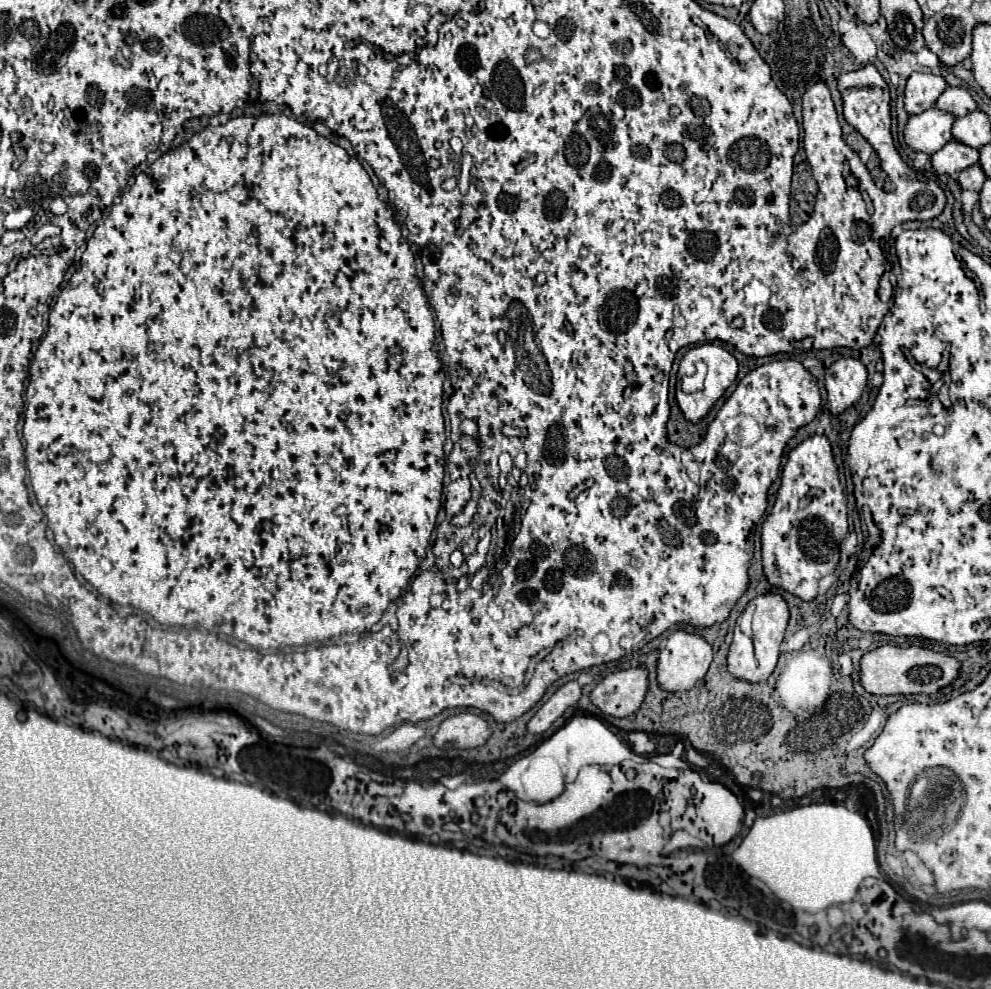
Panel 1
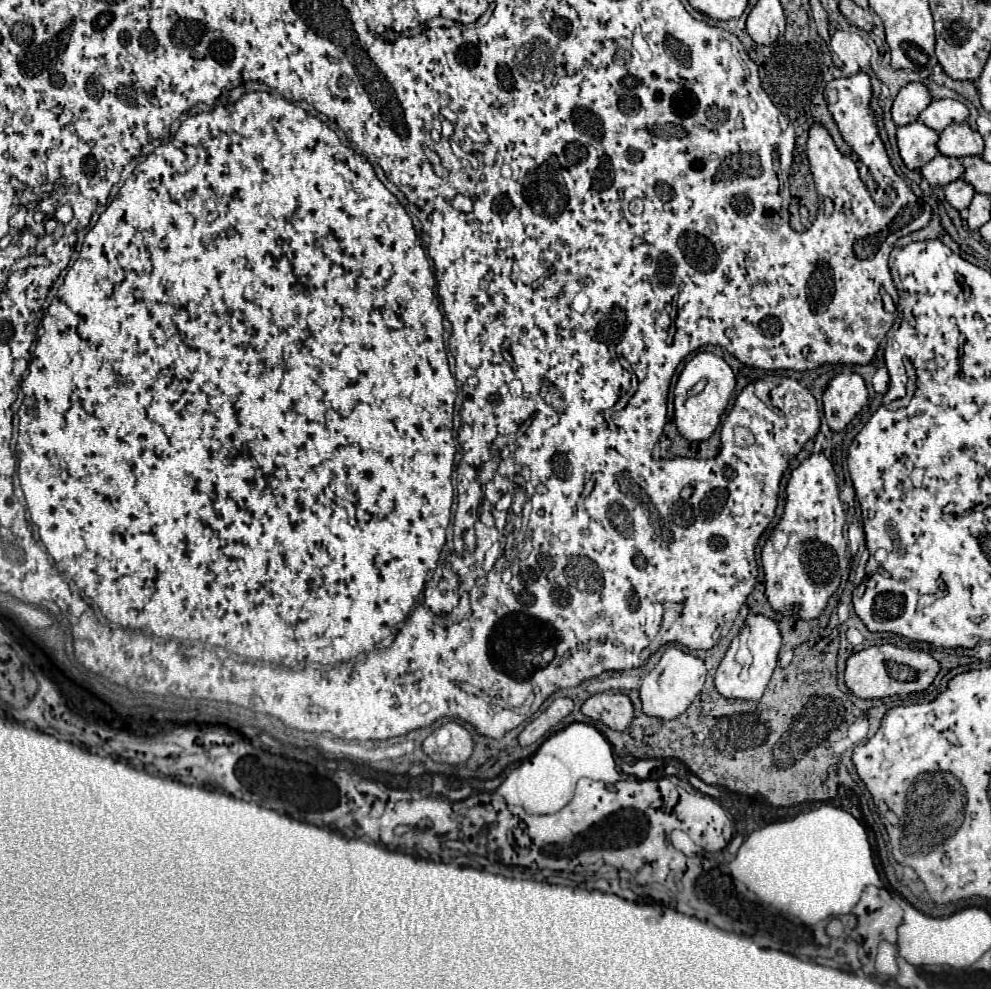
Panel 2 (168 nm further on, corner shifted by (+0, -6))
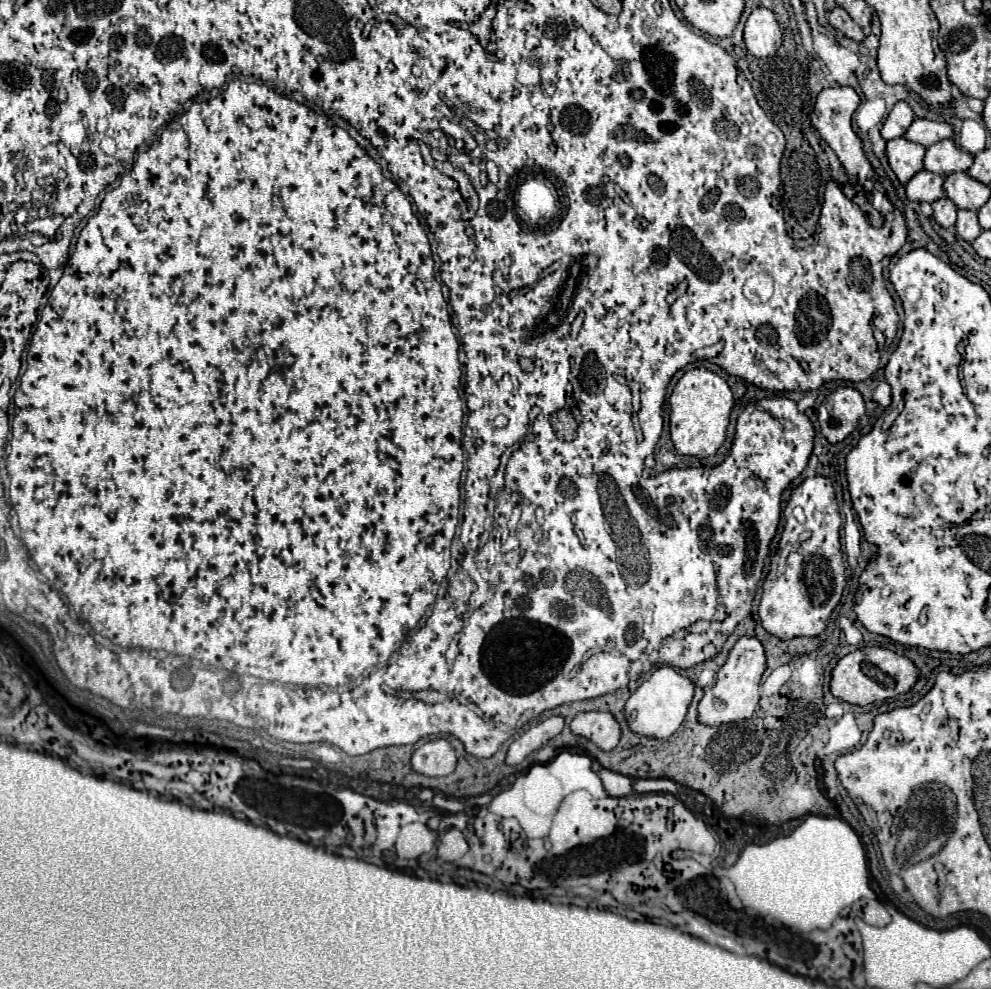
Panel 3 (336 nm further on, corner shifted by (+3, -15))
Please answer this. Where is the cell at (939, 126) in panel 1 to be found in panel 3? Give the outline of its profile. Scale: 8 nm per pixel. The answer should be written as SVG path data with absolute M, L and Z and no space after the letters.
M898 137L886 143L886 155L892 171L900 183L908 183L918 171L924 169L926 149L920 143L912 143L906 137Z

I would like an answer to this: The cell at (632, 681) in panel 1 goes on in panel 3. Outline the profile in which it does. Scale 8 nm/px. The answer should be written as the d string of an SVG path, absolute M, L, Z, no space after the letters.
M586 711L578 713L570 723L572 733L584 735L594 741L600 749L612 751L620 741L620 725L608 711Z

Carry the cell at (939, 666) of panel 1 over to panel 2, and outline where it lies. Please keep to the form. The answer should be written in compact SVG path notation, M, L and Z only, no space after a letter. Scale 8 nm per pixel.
M881 644L881 646L859 650L847 658L845 684L855 696L873 700L873 698L887 698L895 694L921 692L935 680L937 672L939 672L939 662L931 658L927 652L897 648L893 644Z

